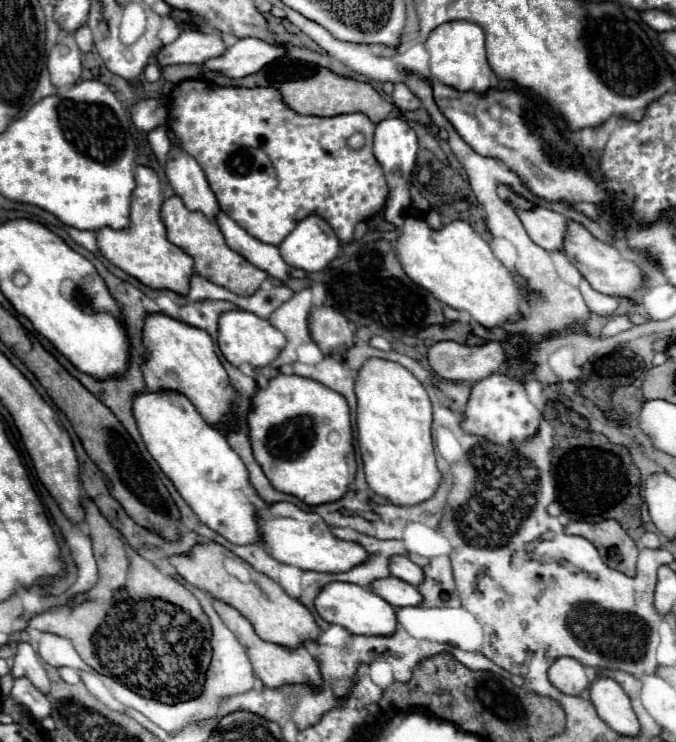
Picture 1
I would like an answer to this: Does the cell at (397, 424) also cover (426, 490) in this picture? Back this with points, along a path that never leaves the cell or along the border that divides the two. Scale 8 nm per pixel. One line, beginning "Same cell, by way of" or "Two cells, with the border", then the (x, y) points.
Same cell, by way of (405, 470), (408, 488)

